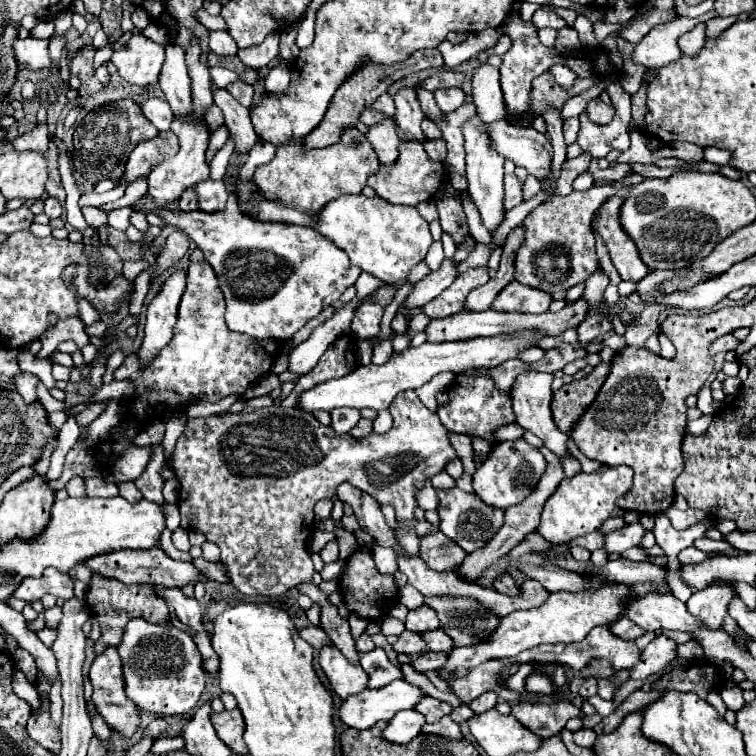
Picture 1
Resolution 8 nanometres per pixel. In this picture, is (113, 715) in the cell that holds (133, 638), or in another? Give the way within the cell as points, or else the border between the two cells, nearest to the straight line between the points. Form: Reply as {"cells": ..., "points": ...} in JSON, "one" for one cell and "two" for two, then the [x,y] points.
{"cells":"two","points":[[117,647],[122,660],[125,692],[132,700],[132,703],[135,703],[136,707],[139,707],[142,712]]}

